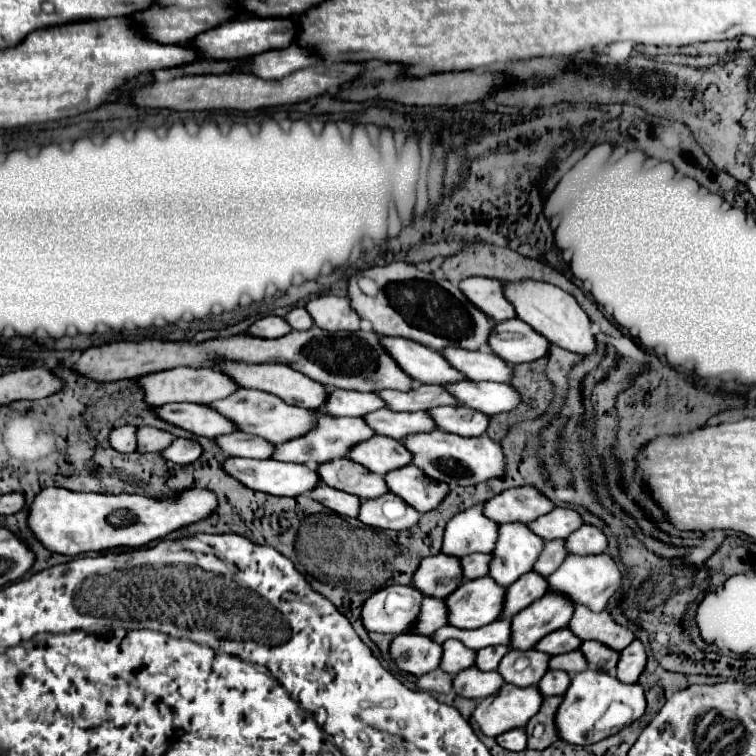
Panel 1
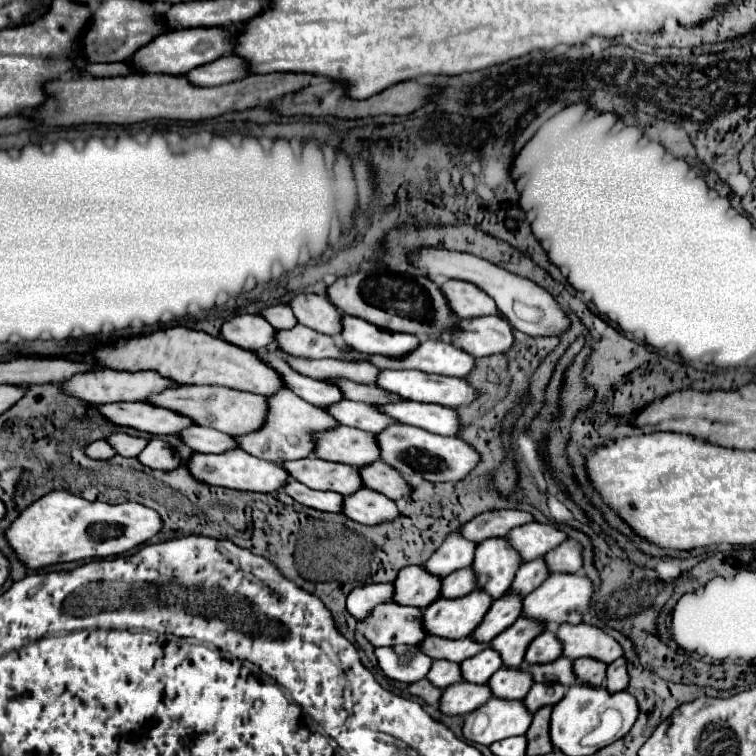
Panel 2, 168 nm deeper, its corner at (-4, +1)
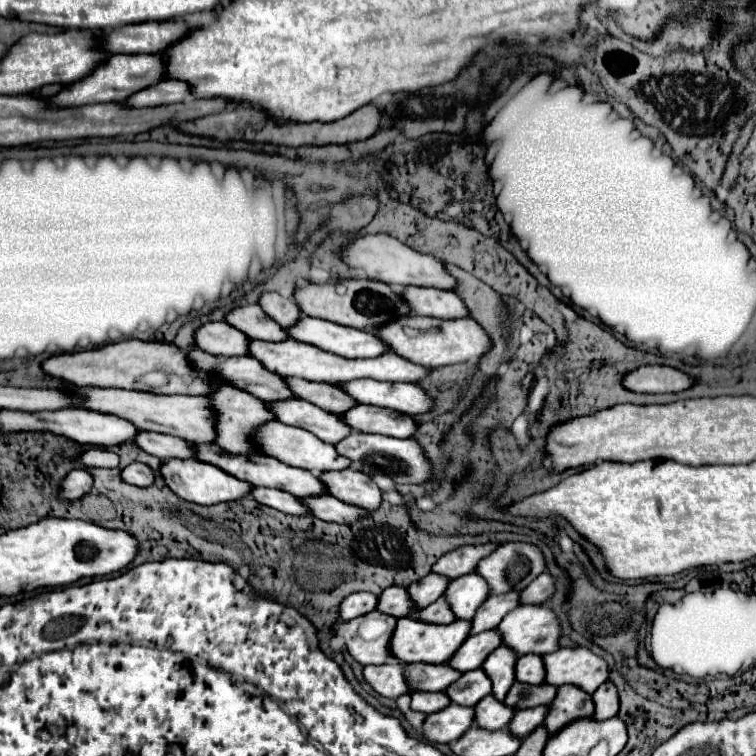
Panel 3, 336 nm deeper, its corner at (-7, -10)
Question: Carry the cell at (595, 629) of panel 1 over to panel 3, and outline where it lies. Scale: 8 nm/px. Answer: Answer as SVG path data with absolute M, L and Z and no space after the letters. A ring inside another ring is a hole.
M584 647L558 649L542 657L546 679L550 685L576 685L586 693L594 693L608 679L608 665L604 659Z

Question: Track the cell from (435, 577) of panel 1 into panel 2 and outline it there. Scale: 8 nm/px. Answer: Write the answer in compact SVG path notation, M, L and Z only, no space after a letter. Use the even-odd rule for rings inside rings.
M407 566L403 568L393 586L395 596L393 600L403 606L417 606L427 608L439 598L439 576L431 576L431 572L423 572L423 566Z

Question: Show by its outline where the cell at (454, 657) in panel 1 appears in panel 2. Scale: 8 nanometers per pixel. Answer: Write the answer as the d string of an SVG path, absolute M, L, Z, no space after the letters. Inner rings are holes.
M435 660L427 674L427 680L439 688L447 688L455 682L461 682L463 676L459 672L459 664L451 664L447 660Z

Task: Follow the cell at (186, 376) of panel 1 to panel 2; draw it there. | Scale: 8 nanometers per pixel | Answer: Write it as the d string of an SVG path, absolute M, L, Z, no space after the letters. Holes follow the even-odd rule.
M95 370L77 374L71 380L63 382L63 390L69 396L77 396L81 400L87 400L91 404L107 404L107 402L147 402L155 392L163 392L167 388L181 386L175 384L175 380L167 380L165 376L159 376L159 372L143 370L143 372L115 372L115 370Z

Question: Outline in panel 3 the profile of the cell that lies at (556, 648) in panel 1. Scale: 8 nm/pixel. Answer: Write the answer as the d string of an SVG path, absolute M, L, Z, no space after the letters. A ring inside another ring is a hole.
M524 655L516 659L516 681L524 683L542 683L544 681L544 665L542 657L536 655Z

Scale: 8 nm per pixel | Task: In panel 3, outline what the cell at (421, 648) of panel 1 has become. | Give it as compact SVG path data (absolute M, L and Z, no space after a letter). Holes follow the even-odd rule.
M400 663L366 665L362 675L364 675L364 681L382 697L396 699L410 691L410 687L404 679L404 667Z

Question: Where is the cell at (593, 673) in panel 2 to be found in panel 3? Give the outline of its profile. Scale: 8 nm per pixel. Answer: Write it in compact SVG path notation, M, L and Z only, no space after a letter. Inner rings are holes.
M558 687L558 695L554 697L554 703L550 703L546 719L542 725L546 727L548 735L556 735L562 731L562 727L570 725L576 719L588 719L594 713L592 697L578 687Z

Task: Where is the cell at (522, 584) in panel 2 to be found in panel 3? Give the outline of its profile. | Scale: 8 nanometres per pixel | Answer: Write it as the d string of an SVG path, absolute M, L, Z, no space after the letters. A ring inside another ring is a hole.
M508 591L504 595L486 599L486 603L482 603L482 607L478 607L474 617L470 619L470 625L472 625L470 635L478 635L484 631L496 629L498 623L502 621L502 617L508 611L512 611L514 607L518 607L518 593L516 591Z

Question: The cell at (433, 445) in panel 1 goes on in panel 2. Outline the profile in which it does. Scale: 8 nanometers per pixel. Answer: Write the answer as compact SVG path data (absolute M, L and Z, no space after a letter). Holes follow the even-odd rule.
M393 424L385 428L381 434L377 434L377 442L381 446L381 460L399 470L405 478L421 474L423 480L429 482L459 482L481 460L479 452L475 452L471 444L457 436L439 436L407 424Z

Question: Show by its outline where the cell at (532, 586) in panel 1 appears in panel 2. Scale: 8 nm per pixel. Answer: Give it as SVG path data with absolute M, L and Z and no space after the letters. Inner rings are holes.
M505 594L501 598L497 598L491 604L483 622L473 632L473 638L477 642L479 640L491 642L497 634L507 630L523 614L523 602L521 600L523 600L523 596L519 596L519 594Z

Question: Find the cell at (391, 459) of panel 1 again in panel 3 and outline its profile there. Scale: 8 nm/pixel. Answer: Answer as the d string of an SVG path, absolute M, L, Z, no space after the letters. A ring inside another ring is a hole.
M266 423L266 427L262 427L262 431L258 431L258 447L262 447L262 451L266 451L266 455L270 455L270 457L274 457L286 465L292 465L292 467L314 471L314 475L318 475L322 471L336 471L336 469L350 467L350 461L340 457L336 453L334 445L320 441L310 431L304 431L300 427L290 427L284 423Z

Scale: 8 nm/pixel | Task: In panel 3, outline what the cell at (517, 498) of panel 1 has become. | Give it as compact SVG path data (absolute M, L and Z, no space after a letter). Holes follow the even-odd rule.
M488 543L488 545L476 545L476 547L458 547L446 555L442 555L438 559L438 563L434 563L432 573L444 575L448 579L456 579L462 577L466 573L472 573L478 565L480 559L484 559L488 553L492 553L498 545Z

